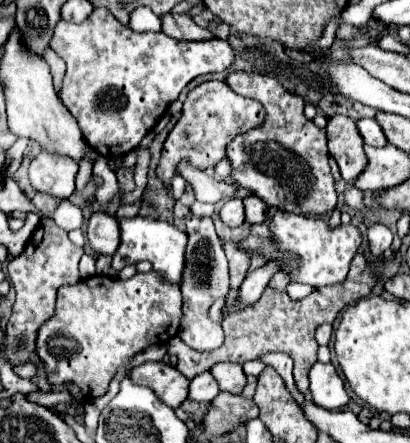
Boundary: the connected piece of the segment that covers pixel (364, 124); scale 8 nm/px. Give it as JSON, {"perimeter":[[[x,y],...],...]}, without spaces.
{"perimeter":[[[362,118],[356,122],[356,126],[366,144],[370,144],[370,146],[386,146],[388,144],[382,128],[378,126],[378,122],[374,118]]]}

